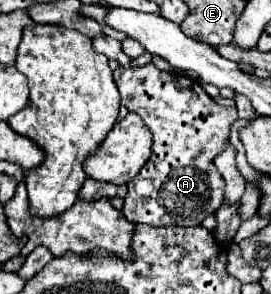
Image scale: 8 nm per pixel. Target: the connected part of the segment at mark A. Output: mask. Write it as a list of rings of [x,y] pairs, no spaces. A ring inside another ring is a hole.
[[[154,63],[142,65],[142,67],[118,67],[114,71],[114,81],[120,91],[120,103],[142,117],[146,127],[152,131],[152,155],[148,163],[142,167],[142,171],[128,183],[128,195],[124,199],[122,213],[132,223],[148,223],[154,227],[164,225],[200,225],[204,217],[216,213],[224,201],[224,181],[218,169],[214,167],[214,157],[224,151],[228,145],[228,135],[232,123],[238,119],[236,107],[224,107],[218,105],[198,81],[178,75],[178,73],[166,73],[160,71]]]

